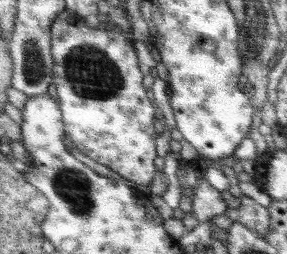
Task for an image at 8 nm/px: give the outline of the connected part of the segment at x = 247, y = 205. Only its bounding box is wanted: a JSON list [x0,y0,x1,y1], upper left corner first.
[224,190,270,237]

